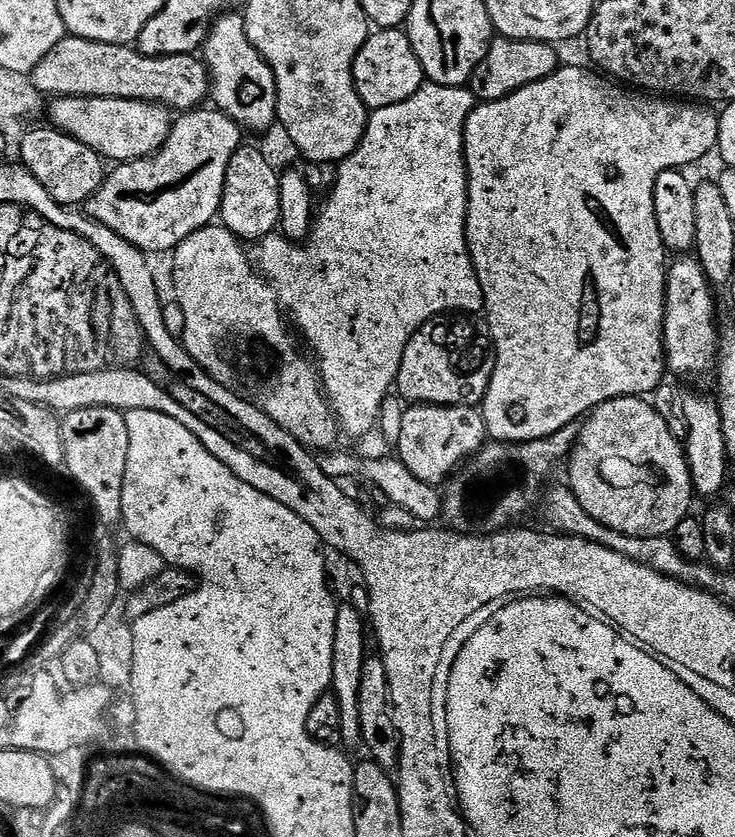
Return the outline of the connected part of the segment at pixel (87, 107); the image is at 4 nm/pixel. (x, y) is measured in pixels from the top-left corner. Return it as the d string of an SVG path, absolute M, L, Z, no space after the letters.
M58 96L51 101L48 116L51 127L90 146L108 162L146 159L166 142L174 116L161 104L126 98L89 98L89 96Z

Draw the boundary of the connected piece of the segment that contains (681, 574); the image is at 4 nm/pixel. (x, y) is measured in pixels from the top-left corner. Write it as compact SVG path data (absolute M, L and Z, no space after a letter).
M566 484L554 486L548 489L543 498L540 514L546 522L545 527L557 535L566 535L582 537L583 540L598 542L599 545L606 546L623 556L630 558L632 561L645 565L655 572L662 573L674 580L680 580L692 587L700 587L704 591L717 591L719 573L712 567L687 562L687 560L678 551L677 546L671 540L671 537L659 536L658 538L634 538L632 535L622 535L620 531L610 530L598 522L597 519L591 518L578 502L577 498Z

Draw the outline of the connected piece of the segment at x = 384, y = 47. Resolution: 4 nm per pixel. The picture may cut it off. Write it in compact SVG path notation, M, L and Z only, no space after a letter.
M382 28L369 35L354 58L352 77L358 98L362 98L369 110L398 106L398 102L406 102L406 98L414 95L426 82L422 62L418 62L418 54L414 54L407 31L400 28Z

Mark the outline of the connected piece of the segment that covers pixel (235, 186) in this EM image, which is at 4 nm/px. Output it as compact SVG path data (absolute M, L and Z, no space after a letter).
M241 146L230 158L218 220L244 242L263 241L279 229L280 172L258 149Z

